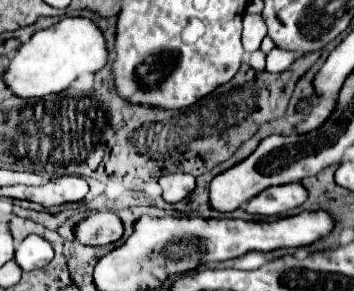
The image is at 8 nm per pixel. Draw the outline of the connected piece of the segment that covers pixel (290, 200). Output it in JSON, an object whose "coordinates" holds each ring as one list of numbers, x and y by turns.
{"coordinates":[[301,183,275,185,251,199,247,211,253,215,279,215,299,207,309,197,309,191]]}

